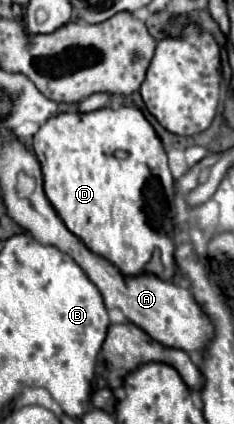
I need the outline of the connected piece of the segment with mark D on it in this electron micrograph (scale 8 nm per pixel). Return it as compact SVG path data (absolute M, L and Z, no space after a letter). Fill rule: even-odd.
M121 106L119 110L101 108L87 114L57 114L39 128L33 138L33 150L37 160L41 162L43 188L51 206L55 208L67 230L73 232L93 254L109 260L123 276L137 276L143 274L153 250L159 248L161 264L165 264L165 272L161 274L161 278L173 278L177 270L173 242L175 182L169 172L163 144L141 110L133 106Z

